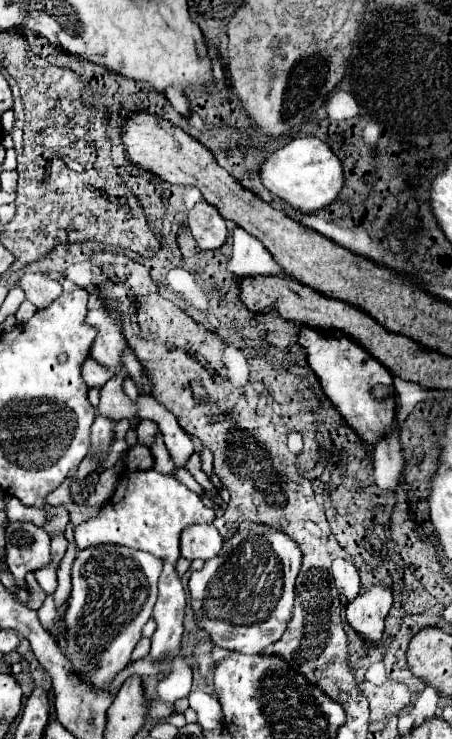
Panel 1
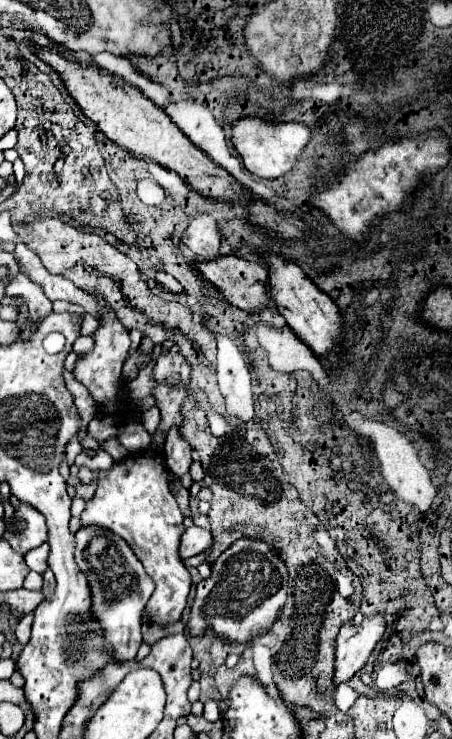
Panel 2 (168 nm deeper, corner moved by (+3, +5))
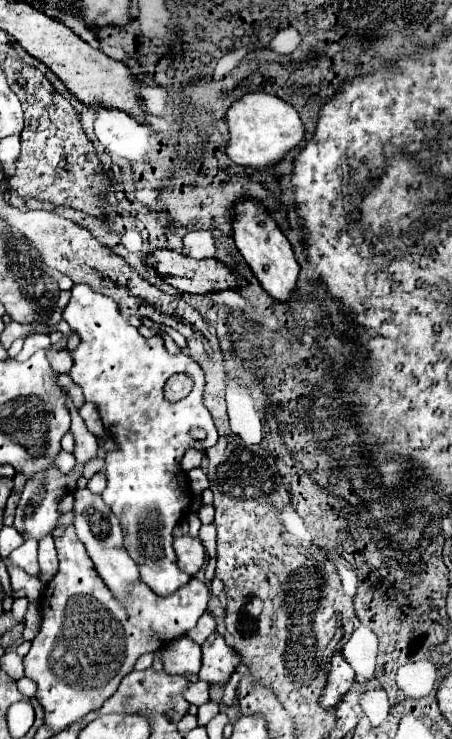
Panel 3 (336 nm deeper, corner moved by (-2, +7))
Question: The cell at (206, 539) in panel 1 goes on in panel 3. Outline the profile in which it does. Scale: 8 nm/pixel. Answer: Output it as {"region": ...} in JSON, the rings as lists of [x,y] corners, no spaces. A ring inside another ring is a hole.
{"region":[[[188,535],[174,539],[174,551],[176,551],[178,567],[182,571],[186,571],[188,575],[196,575],[200,571],[200,567],[204,565],[206,551],[204,551],[200,539],[192,539]]]}

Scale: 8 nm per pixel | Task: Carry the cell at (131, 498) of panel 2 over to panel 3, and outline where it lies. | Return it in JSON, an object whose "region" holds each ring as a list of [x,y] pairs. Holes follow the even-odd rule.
{"region":[[[74,285],[72,287],[72,297],[62,313],[66,323],[72,327],[72,331],[80,337],[80,343],[72,355],[72,369],[68,371],[70,379],[82,389],[84,399],[94,401],[98,407],[98,413],[102,415],[102,423],[106,431],[112,431],[110,435],[116,441],[116,449],[108,451],[106,455],[106,465],[104,471],[108,475],[108,487],[102,493],[102,499],[110,505],[112,513],[120,517],[120,527],[124,529],[124,545],[134,563],[140,569],[140,579],[156,593],[156,595],[170,595],[184,583],[188,583],[190,575],[178,569],[176,565],[176,555],[172,549],[172,531],[176,523],[182,519],[184,511],[190,509],[192,503],[192,489],[188,485],[186,473],[180,467],[180,459],[186,453],[186,449],[195,447],[205,451],[218,441],[218,431],[212,423],[212,417],[208,409],[202,403],[202,391],[204,391],[204,373],[200,365],[184,355],[170,355],[164,347],[164,339],[160,335],[144,339],[136,327],[132,327],[118,311],[116,303],[100,293],[94,293],[88,285]],[[184,373],[194,381],[194,387],[190,395],[182,401],[170,403],[164,397],[164,385],[166,381],[176,375]],[[192,427],[202,427],[206,429],[205,440],[194,441],[190,437]]]}

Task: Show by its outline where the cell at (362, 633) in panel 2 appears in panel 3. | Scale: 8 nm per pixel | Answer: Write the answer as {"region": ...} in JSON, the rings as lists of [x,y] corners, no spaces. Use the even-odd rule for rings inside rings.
{"region":[[[334,653],[334,657],[330,659],[330,671],[328,671],[328,681],[326,687],[320,695],[320,707],[322,709],[330,709],[334,705],[340,703],[340,699],[350,691],[354,683],[354,671],[352,667],[344,661],[342,653]]]}

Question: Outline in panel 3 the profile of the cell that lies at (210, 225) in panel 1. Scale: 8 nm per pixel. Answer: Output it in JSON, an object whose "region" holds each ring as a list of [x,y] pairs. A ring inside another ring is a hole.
{"region":[[[192,231],[182,239],[182,243],[184,243],[182,253],[194,259],[208,259],[208,257],[214,257],[216,253],[212,231]]]}

